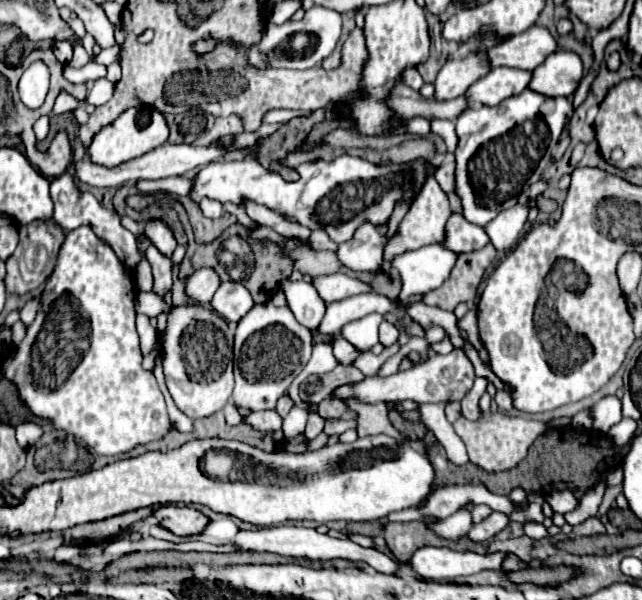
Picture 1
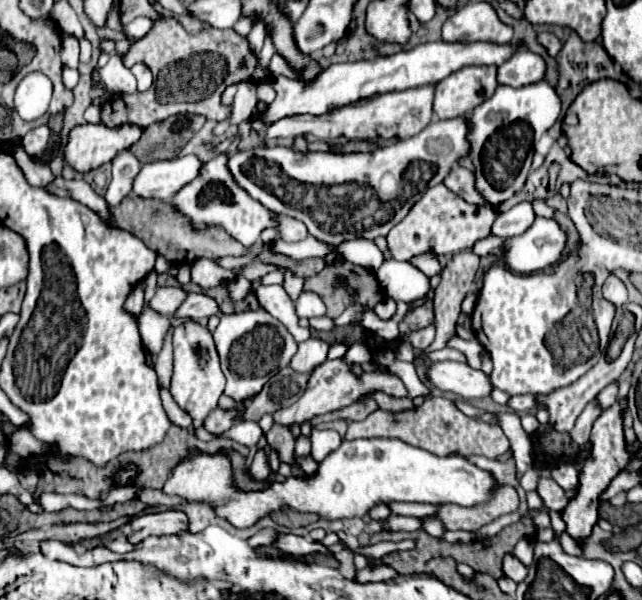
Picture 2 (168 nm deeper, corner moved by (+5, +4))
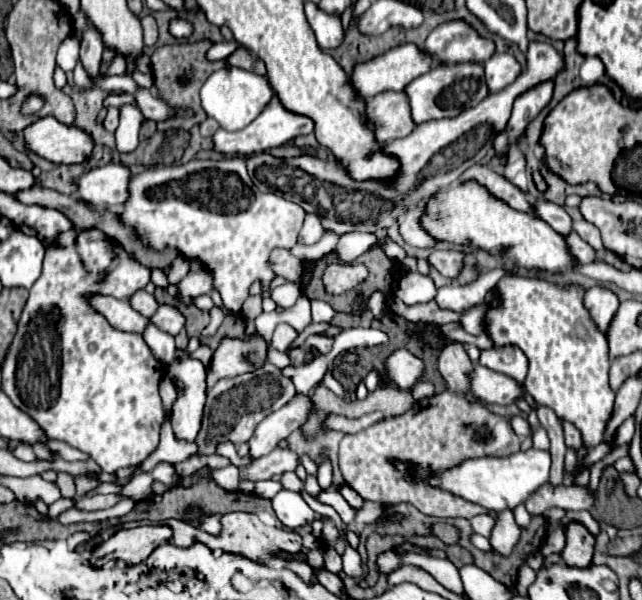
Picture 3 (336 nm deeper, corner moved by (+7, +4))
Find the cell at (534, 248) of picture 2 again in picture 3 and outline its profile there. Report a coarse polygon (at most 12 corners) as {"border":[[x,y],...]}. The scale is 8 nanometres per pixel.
{"border":[[575,232],[563,234],[579,262],[593,262],[595,250]]}

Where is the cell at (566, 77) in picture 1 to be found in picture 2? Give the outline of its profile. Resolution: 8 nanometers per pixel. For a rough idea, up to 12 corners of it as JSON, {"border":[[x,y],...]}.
{"border":[[521,48],[497,68],[519,88],[543,80],[543,58]]}

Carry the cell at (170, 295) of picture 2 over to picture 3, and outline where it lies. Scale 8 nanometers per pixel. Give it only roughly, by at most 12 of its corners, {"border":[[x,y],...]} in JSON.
{"border":[[139,290],[131,296],[131,306],[145,318],[157,312],[153,294]]}

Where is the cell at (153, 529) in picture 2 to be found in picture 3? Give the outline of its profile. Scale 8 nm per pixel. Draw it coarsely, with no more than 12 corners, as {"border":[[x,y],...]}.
{"border":[[167,524],[121,528],[95,548],[91,566],[109,558],[137,564],[161,542]]}

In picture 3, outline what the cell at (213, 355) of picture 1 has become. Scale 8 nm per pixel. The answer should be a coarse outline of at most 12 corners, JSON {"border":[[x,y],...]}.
{"border":[[177,348],[167,372],[183,384],[175,436],[195,440],[207,398],[207,366]]}

